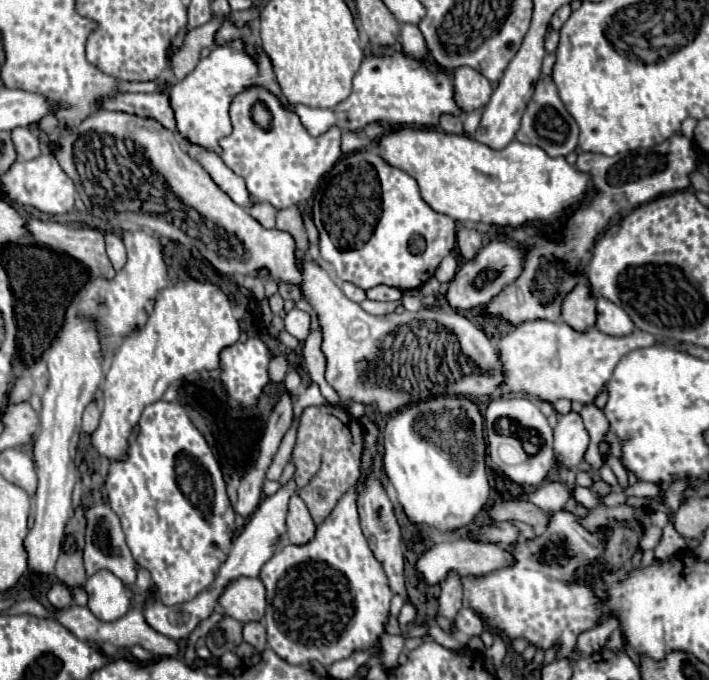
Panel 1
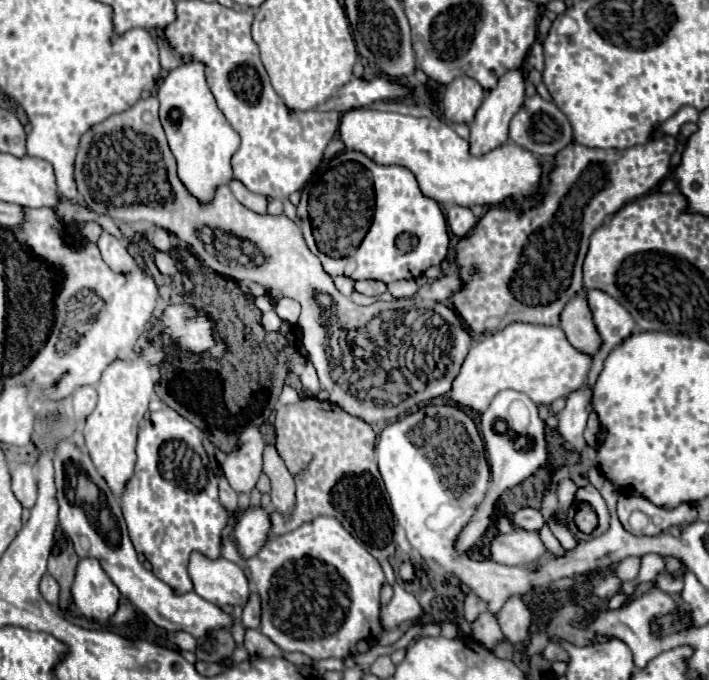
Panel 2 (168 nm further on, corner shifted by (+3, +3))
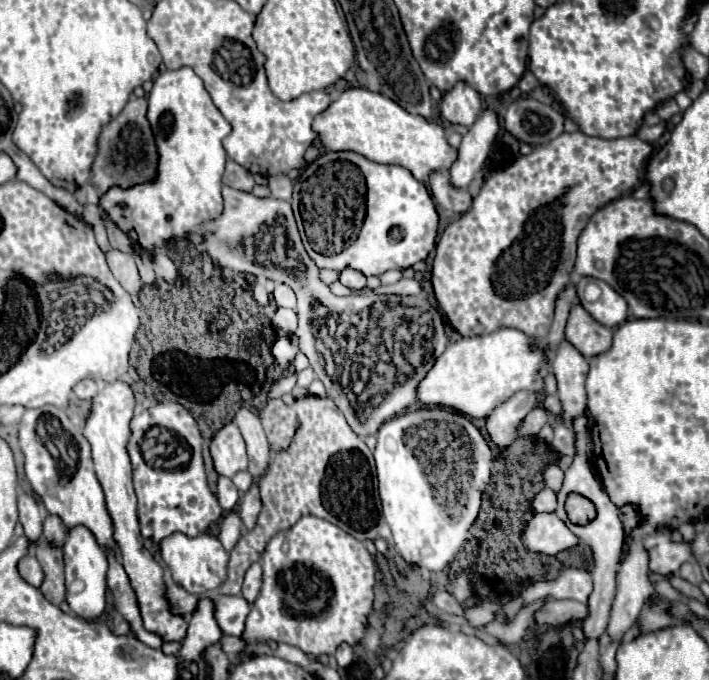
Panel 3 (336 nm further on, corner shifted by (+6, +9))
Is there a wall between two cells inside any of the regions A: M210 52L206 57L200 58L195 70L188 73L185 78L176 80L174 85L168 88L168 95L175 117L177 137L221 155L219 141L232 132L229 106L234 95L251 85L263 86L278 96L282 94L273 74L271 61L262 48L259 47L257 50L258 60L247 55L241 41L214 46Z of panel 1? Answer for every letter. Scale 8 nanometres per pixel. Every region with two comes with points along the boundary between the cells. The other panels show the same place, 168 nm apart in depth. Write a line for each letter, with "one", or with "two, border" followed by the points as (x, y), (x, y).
A: one

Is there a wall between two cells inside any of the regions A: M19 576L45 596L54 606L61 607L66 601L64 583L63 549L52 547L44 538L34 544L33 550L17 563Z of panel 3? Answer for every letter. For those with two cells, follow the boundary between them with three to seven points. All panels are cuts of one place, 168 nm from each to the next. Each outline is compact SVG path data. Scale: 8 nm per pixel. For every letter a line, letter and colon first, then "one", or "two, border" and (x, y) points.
A: two, border (33, 551), (42, 569), (43, 579), (40, 588)

